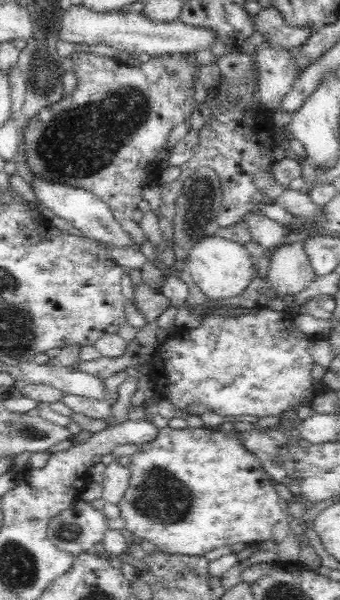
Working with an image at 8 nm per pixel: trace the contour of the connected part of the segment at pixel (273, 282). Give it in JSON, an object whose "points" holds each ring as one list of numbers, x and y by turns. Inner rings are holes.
{"points":[[294,242,292,244,283,244,275,248,270,253,270,263,269,269,267,271,268,285,277,290,277,293,281,296,290,296,301,291,305,291,315,278,318,276,317,272,313,270,311,266,311,260,309,260,309,254,305,251,304,244,299,242]]}

